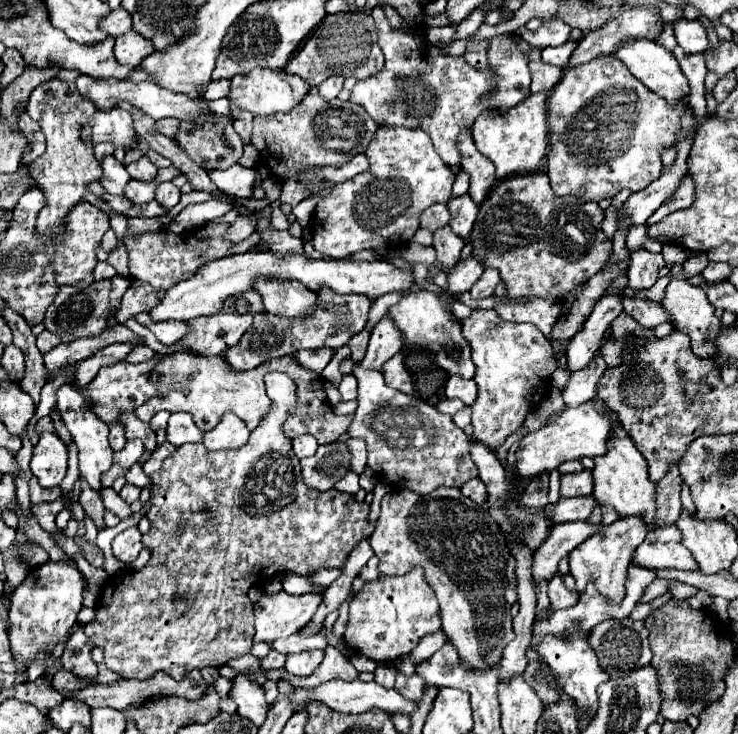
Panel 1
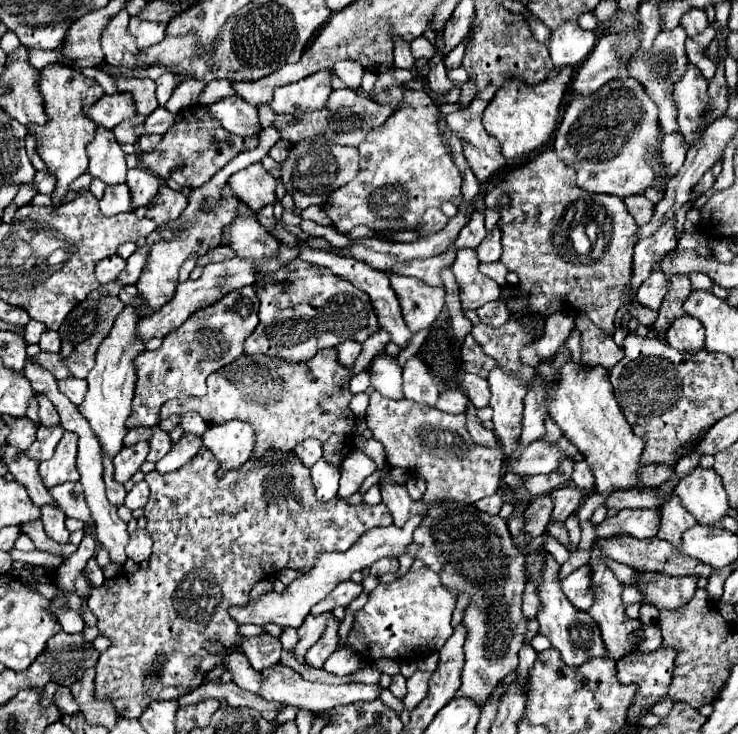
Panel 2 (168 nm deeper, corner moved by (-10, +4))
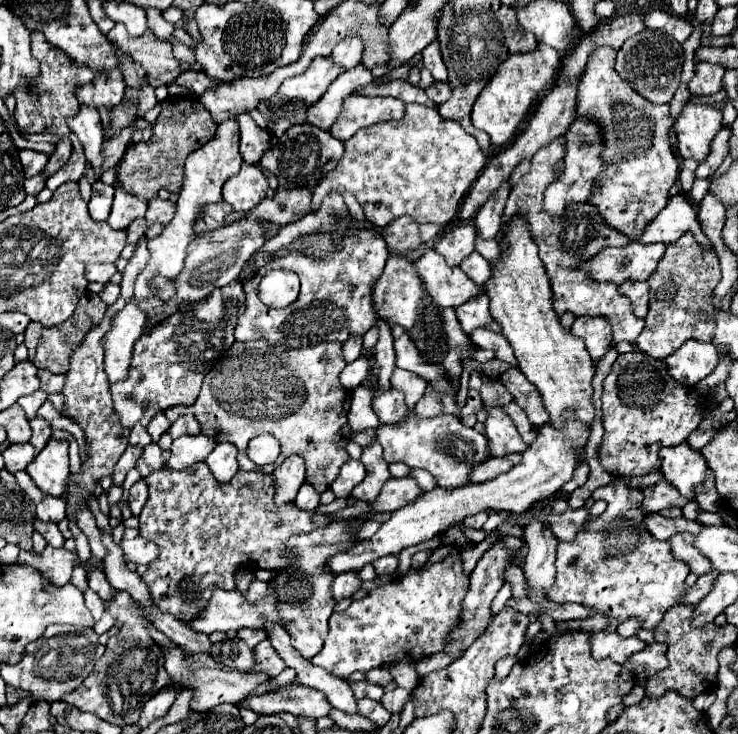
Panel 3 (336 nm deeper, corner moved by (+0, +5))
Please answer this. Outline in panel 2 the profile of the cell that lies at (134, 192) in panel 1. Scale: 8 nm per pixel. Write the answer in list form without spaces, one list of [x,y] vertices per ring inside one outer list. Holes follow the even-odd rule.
[[[116,184],[108,186],[102,200],[100,200],[100,210],[104,216],[114,216],[120,212],[132,212],[132,194],[126,184]]]

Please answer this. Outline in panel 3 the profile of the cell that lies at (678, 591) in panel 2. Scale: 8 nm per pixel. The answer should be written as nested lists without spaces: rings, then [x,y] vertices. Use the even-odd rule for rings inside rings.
[[[614,479],[612,483],[598,487],[592,493],[592,499],[604,499],[608,503],[608,507],[600,517],[588,519],[588,525],[582,529],[582,533],[576,537],[574,543],[572,541],[558,543],[556,581],[546,591],[546,599],[554,601],[554,603],[580,603],[580,605],[596,609],[598,613],[608,617],[606,631],[616,631],[616,627],[630,617],[636,617],[644,629],[654,631],[656,625],[660,623],[662,615],[670,607],[678,605],[678,597],[688,589],[684,581],[690,573],[690,567],[684,561],[674,559],[668,541],[654,539],[650,535],[650,531],[646,529],[644,519],[646,519],[648,511],[638,509],[638,505],[642,505],[640,489],[630,489],[630,487],[626,487],[626,483],[622,483],[622,479]]]

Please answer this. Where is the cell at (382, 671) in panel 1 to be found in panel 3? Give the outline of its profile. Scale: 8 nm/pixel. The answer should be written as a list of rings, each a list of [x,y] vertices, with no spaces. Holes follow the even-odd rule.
[[[396,687],[394,691],[384,693],[384,697],[382,697],[382,705],[384,705],[390,713],[402,713],[404,705],[408,703],[408,699],[410,699],[410,691]]]

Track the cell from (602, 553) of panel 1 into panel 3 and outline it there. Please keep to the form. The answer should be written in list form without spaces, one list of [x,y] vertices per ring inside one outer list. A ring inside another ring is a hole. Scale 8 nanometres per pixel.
[[[606,631],[590,635],[590,641],[594,659],[612,659],[614,663],[626,663],[630,659],[630,653],[642,651],[646,647],[646,643],[636,637],[624,639],[618,633],[606,633]]]

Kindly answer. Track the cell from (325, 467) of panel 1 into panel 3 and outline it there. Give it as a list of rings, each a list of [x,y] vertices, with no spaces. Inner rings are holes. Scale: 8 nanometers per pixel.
[[[304,483],[302,489],[298,491],[298,497],[296,497],[294,505],[296,505],[298,509],[314,511],[314,509],[318,507],[318,503],[320,503],[320,497],[318,497],[318,493],[314,491],[314,487],[312,487],[310,483]]]

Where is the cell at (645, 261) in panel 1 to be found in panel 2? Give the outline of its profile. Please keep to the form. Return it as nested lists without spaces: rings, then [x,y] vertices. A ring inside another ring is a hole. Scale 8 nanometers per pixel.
[[[656,266],[652,270],[650,278],[642,282],[642,286],[640,286],[638,294],[636,294],[636,300],[640,304],[652,308],[652,310],[658,310],[666,292],[668,292],[668,276],[660,270],[660,266]]]

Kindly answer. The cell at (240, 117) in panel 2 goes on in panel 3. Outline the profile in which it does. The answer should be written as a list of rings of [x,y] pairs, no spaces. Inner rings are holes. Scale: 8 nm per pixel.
[[[240,113],[236,119],[240,125],[242,159],[244,159],[244,163],[258,165],[262,155],[266,151],[270,151],[270,133],[268,133],[268,129],[258,127],[248,113]]]

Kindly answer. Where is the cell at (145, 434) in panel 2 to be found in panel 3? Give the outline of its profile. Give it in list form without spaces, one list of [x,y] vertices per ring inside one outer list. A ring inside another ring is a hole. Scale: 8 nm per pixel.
[[[134,425],[132,433],[130,433],[130,445],[138,445],[138,447],[146,447],[152,443],[150,433],[146,431],[146,427],[142,425]]]

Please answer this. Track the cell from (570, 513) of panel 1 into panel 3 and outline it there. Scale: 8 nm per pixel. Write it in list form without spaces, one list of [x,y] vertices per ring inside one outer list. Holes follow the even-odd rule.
[[[664,479],[644,489],[644,509],[652,511],[652,513],[658,513],[658,511],[670,509],[670,507],[682,509],[690,501],[694,501],[694,497],[682,497],[678,493],[678,489],[674,489],[674,485],[666,483]]]

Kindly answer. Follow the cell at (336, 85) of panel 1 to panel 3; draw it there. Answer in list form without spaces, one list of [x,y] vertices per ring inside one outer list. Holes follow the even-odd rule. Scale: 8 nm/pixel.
[[[350,35],[350,37],[344,37],[344,39],[334,47],[332,57],[334,57],[334,61],[336,61],[338,65],[342,65],[342,67],[348,71],[348,69],[352,69],[356,63],[360,63],[360,59],[362,59],[362,49],[364,49],[362,39]]]

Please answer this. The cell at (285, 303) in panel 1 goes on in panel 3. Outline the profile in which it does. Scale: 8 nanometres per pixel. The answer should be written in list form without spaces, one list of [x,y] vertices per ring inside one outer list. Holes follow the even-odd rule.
[[[218,203],[218,205],[206,205],[206,209],[202,209],[202,221],[198,221],[198,225],[194,225],[196,235],[204,233],[204,231],[214,231],[220,229],[224,225],[226,215],[232,213],[232,207],[228,203]]]

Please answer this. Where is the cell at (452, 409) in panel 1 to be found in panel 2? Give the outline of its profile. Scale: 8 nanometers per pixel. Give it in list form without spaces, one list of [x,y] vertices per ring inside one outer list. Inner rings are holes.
[[[446,390],[440,394],[436,408],[444,410],[448,414],[462,414],[468,406],[468,398],[460,390]]]

